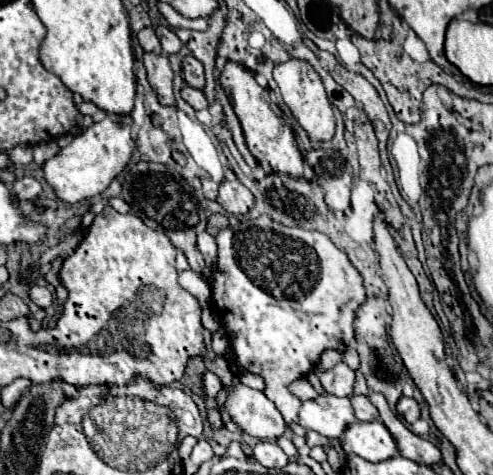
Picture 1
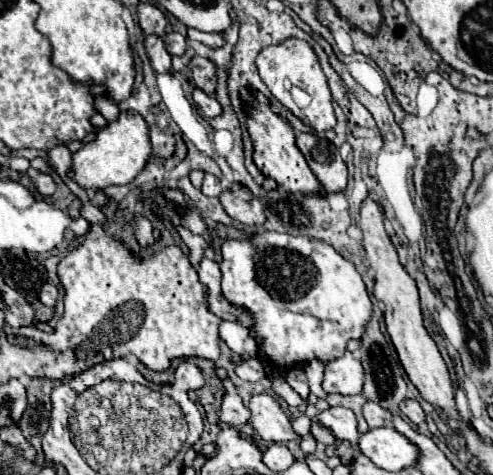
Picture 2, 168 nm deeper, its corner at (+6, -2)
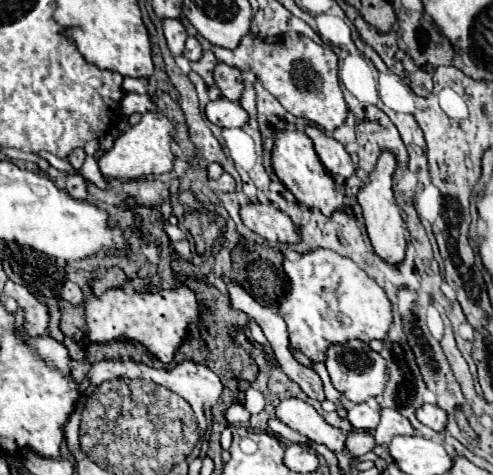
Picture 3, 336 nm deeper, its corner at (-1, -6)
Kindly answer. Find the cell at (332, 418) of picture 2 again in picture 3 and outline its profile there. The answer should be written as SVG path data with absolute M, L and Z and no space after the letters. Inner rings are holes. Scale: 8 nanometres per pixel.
M362 402L362 404L352 404L348 408L348 422L354 428L376 428L378 420L380 420L380 414L378 414L378 406L374 404Z

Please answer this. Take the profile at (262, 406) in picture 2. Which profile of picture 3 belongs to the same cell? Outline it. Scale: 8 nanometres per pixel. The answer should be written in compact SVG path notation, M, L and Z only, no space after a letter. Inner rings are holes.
M298 398L280 400L274 408L274 414L282 424L290 426L292 430L310 438L316 444L328 446L332 452L340 452L344 448L346 434L340 428L326 424L326 420L310 404Z

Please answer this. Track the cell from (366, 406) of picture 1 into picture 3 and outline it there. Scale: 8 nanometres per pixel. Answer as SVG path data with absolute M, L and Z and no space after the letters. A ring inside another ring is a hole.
M382 408L380 410L380 424L374 432L374 438L378 444L388 444L388 440L392 440L392 436L398 434L414 434L408 418L404 418L400 412L392 410L392 408Z

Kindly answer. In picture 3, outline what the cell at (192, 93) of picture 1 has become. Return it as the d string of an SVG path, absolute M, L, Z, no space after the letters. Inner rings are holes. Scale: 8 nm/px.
M224 98L208 102L206 118L216 126L232 126L232 128L244 126L248 122L248 114L244 112L244 108L236 102L224 100Z

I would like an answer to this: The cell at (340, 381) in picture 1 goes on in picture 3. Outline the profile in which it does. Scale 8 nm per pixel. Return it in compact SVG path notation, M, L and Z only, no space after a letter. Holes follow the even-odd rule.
M350 340L348 344L336 344L336 348L328 348L326 368L330 372L334 388L344 394L350 402L366 402L368 398L378 396L386 384L384 358L378 352L372 352L360 340Z

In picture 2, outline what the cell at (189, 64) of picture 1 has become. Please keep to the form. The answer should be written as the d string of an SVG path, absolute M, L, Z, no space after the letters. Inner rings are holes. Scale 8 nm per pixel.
M195 56L191 60L191 72L193 72L193 84L201 88L205 94L215 94L217 86L217 66L209 58Z

